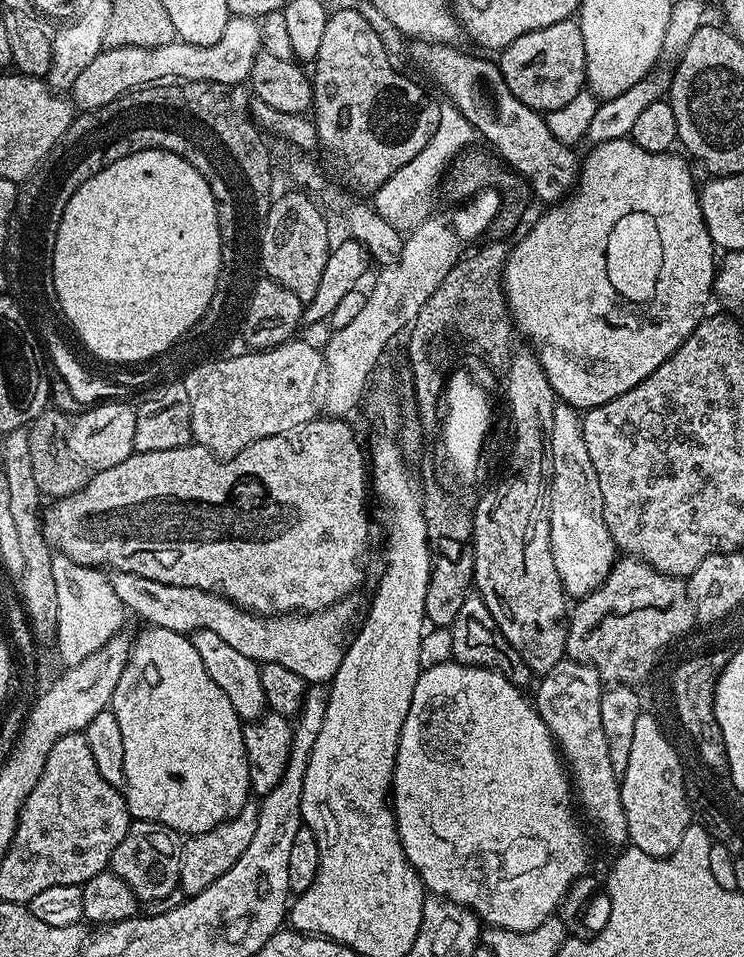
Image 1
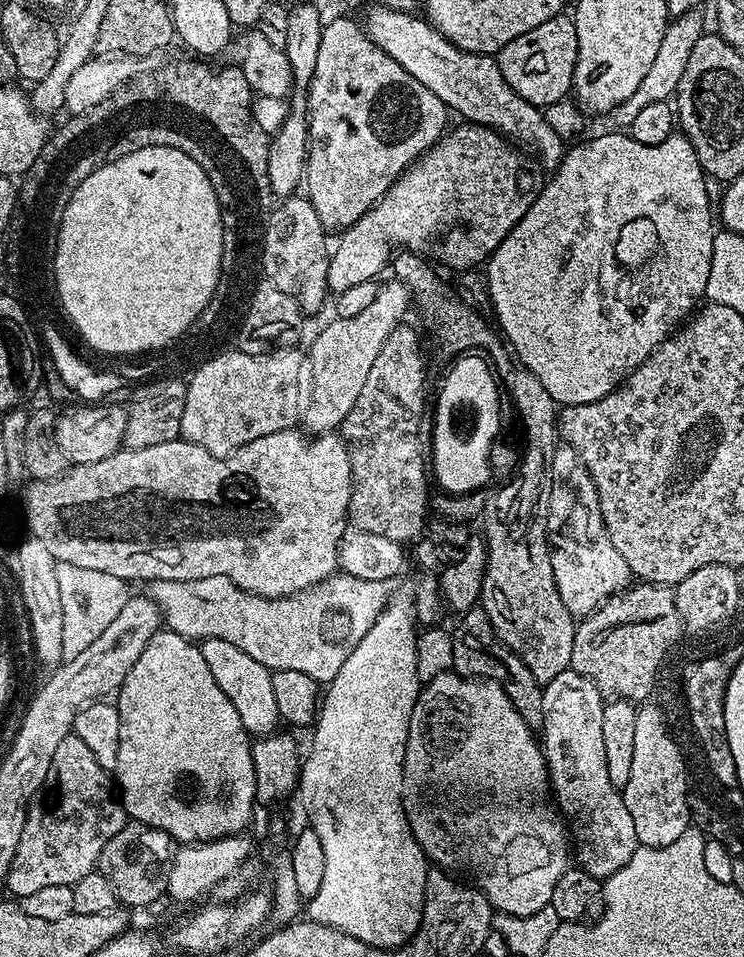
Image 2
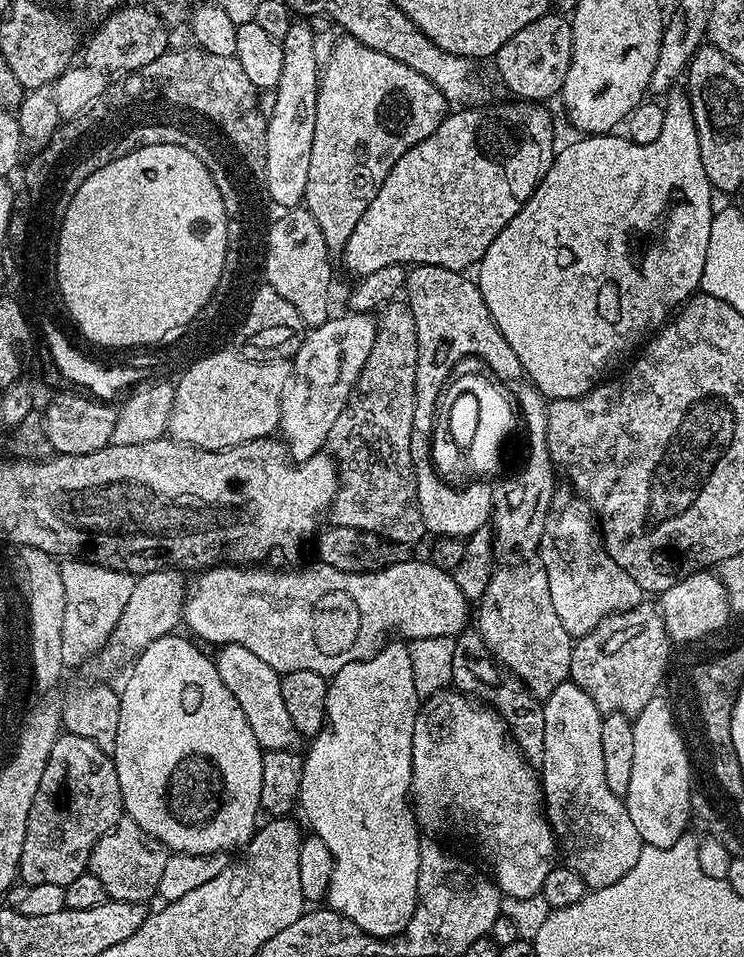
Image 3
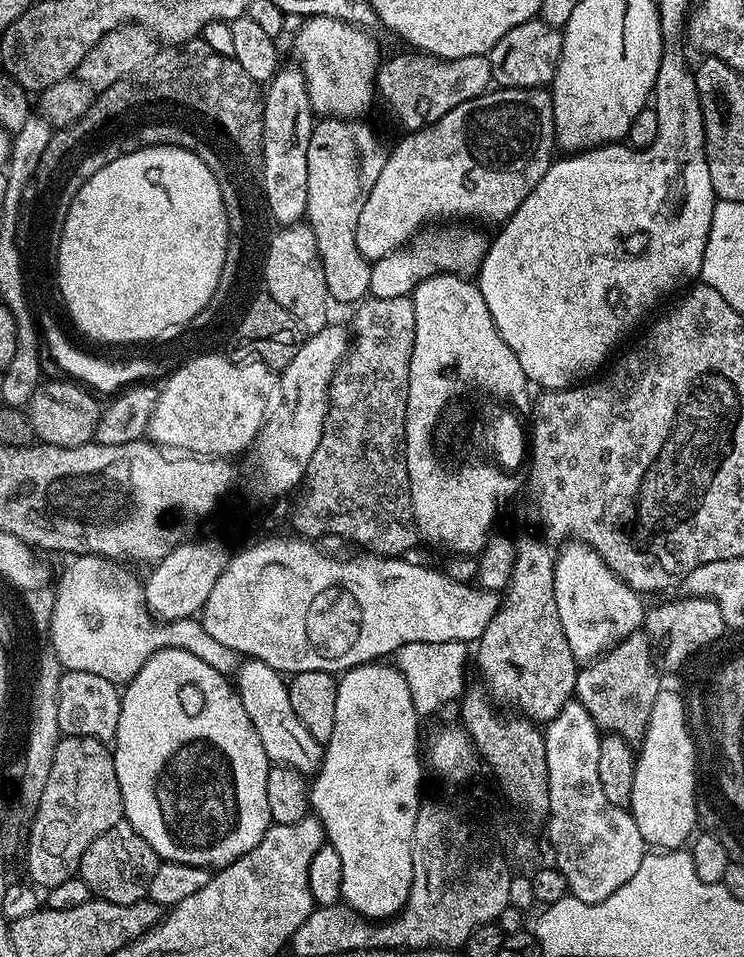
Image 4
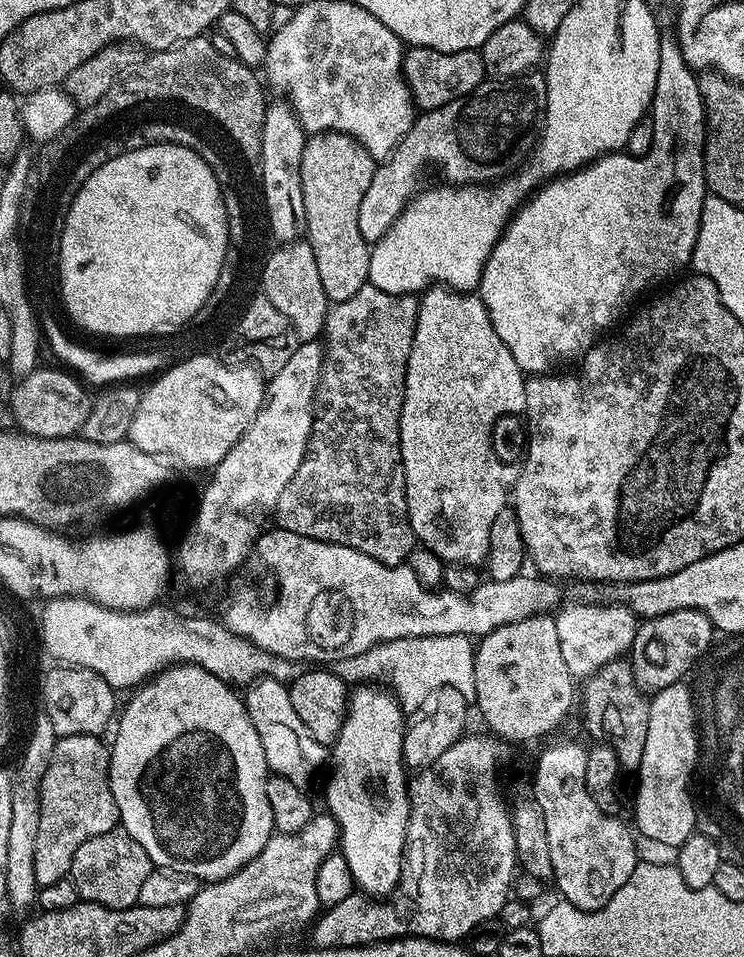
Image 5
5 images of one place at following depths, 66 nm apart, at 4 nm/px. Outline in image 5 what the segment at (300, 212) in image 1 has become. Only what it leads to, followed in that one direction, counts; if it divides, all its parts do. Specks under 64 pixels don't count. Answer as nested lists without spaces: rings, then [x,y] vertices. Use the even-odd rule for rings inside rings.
[[[284,242],[280,249],[274,250],[274,254],[264,262],[260,282],[266,299],[274,302],[276,309],[290,318],[297,341],[321,339],[330,302],[326,298],[326,290],[322,290],[314,250],[307,242]]]

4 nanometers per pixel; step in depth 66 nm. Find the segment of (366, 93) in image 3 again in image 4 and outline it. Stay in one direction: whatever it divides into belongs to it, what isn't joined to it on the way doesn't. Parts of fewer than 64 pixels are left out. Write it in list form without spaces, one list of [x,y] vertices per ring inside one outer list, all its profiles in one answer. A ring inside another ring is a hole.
[[[406,50],[401,56],[392,56],[383,61],[380,71],[376,74],[376,87],[379,95],[384,96],[388,103],[388,108],[400,120],[420,120],[416,122],[428,122],[442,118],[446,110],[454,110],[464,100],[469,100],[475,96],[489,91],[493,83],[492,67],[487,55],[467,56],[466,58],[454,58],[453,60],[442,60],[438,56],[421,54],[416,50]],[[329,116],[313,123],[310,150],[306,154],[306,223],[314,230],[322,270],[326,273],[326,290],[333,301],[355,306],[369,295],[372,264],[358,250],[356,231],[358,214],[370,198],[382,166],[386,166],[389,149],[384,148],[376,132],[356,118]]]

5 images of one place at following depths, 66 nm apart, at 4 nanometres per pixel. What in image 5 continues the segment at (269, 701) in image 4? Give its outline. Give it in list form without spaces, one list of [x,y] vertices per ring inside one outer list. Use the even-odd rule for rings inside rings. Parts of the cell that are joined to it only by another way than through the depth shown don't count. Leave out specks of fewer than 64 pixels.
[[[265,676],[247,685],[245,692],[248,693],[243,693],[242,699],[250,714],[250,722],[254,722],[254,730],[258,730],[258,738],[262,738],[262,750],[266,750],[269,773],[290,778],[294,786],[307,789],[308,783],[320,771],[325,771],[330,752],[318,742],[318,738],[310,734],[310,730],[306,730],[306,726],[302,726],[302,718],[298,718],[294,705],[290,703],[288,684]]]

